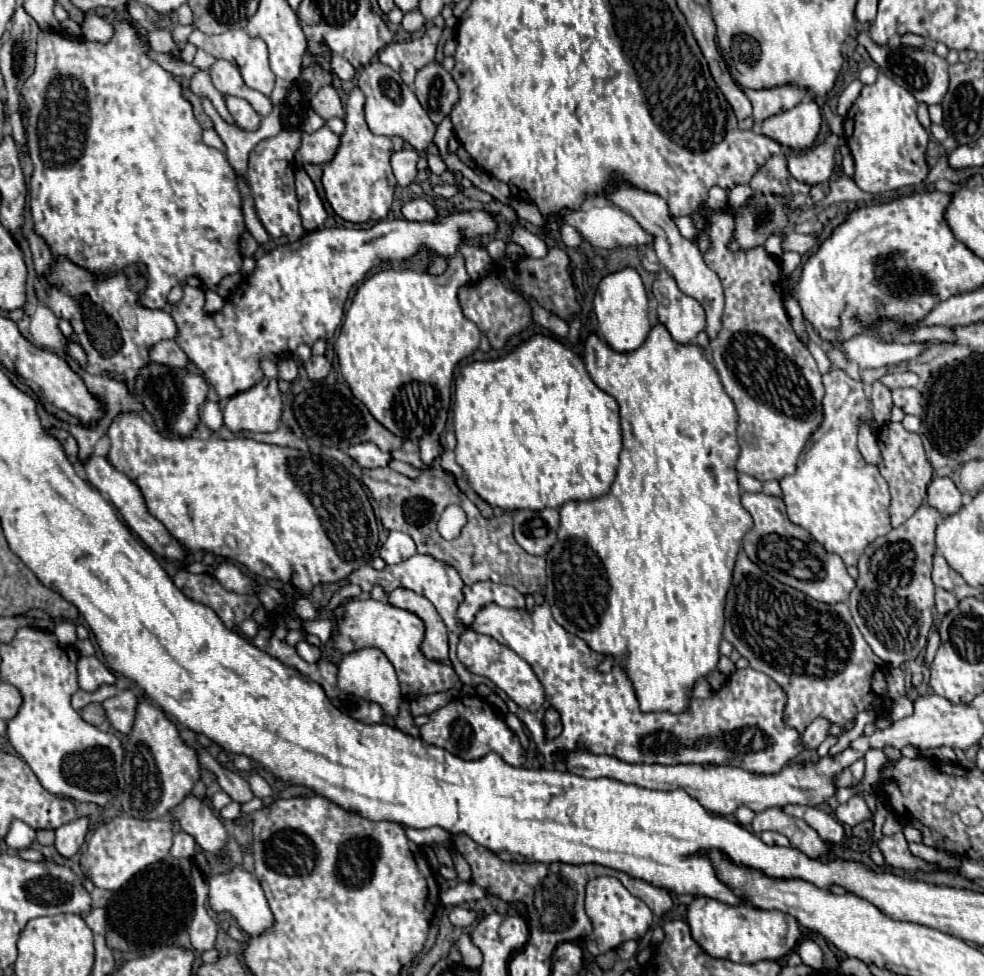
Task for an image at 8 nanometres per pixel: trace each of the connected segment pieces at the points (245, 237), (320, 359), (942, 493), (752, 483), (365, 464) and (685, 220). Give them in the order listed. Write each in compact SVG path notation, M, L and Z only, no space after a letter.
M244 230L242 236L240 236L240 250L242 250L244 258L252 258L254 252L258 250L258 244L256 244L256 240L252 238L252 234L248 230Z
M312 356L308 362L304 362L304 368L308 372L308 378L312 380L322 380L328 376L331 370L331 363L326 360L326 356Z
M936 476L928 486L928 504L940 510L944 516L948 516L960 510L962 494L950 478Z
M738 474L738 484L746 492L762 492L762 482L756 482L756 478L752 478L748 474Z
M370 442L360 446L350 446L348 456L356 460L362 468L380 468L380 466L388 466L390 462L390 454L382 452L376 444L370 444Z
M678 216L674 218L676 226L680 228L680 232L686 236L686 238L694 238L696 236L696 226L692 222L692 216Z

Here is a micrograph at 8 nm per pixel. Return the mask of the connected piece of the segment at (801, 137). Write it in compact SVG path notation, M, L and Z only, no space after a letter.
M804 98L792 110L786 110L784 114L776 114L776 118L768 118L768 122L762 122L760 132L780 146L798 152L808 150L814 144L820 132L820 124L822 116L818 104L812 98Z

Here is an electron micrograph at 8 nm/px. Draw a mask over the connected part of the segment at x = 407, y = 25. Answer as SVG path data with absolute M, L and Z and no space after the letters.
M415 9L404 15L404 20L402 21L401 26L405 31L413 33L421 29L425 23L426 20L419 9Z

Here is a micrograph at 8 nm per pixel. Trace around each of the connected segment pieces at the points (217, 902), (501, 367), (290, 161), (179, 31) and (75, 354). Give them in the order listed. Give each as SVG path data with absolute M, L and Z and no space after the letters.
M232 868L232 872L228 874L218 874L218 876L208 876L208 882L210 882L210 892L208 892L208 898L210 898L210 906L214 912L230 912L240 928L250 936L250 938L256 938L260 934L264 934L266 930L270 930L274 926L274 916L272 916L272 910L268 906L268 900L260 888L260 884L252 878L252 874L248 874L246 870L242 868Z
M534 336L526 342L522 342L514 352L510 352L504 358L490 360L490 362L472 362L460 370L460 376L456 378L456 400L454 400L454 432L456 432L456 462L462 466L470 486L474 492L484 498L490 506L502 508L506 512L516 510L544 510L544 508L560 508L562 504L570 500L592 500L608 494L616 468L618 468L618 454L622 450L622 430L620 430L620 416L616 400L608 394L604 394L588 376L586 366L578 354L574 354L566 344L552 336Z
M282 132L274 138L262 140L250 154L248 184L254 200L258 220L272 238L286 236L288 240L298 240L304 236L304 228L298 214L298 202L294 192L294 152L300 146L300 132Z
M176 26L174 32L172 32L172 38L174 38L176 46L182 48L186 44L186 40L188 40L188 36L190 36L192 30L194 30L194 26Z
M68 340L66 346L68 346L68 354L70 354L70 356L80 364L80 368L84 370L84 368L86 368L86 354L84 350L82 350L82 346L76 344L76 342L70 342L70 340Z

